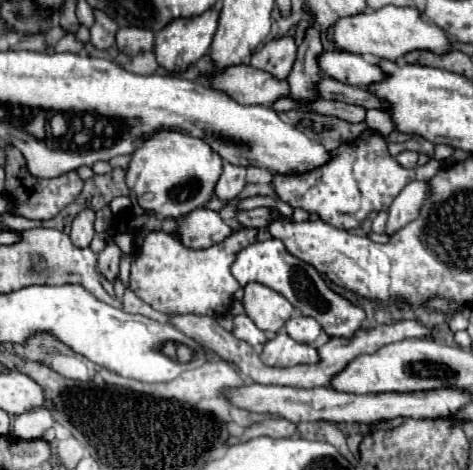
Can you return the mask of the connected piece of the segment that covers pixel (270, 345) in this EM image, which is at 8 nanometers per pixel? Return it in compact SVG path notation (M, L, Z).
M279 332L265 342L261 352L267 366L297 366L297 364L317 364L319 352L315 346L295 342L289 334Z

